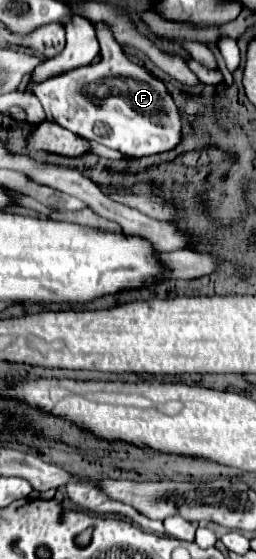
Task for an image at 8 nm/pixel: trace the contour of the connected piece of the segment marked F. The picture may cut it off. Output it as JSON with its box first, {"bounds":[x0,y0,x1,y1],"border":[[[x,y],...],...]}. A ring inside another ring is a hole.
{"bounds":[35,23,183,158],"border":[[[97,23],[94,27],[101,44],[101,60],[97,64],[49,78],[45,82],[45,90],[35,92],[45,108],[47,120],[53,120],[87,140],[119,150],[131,158],[175,150],[183,138],[183,122],[173,96],[159,78],[151,76],[143,66],[125,56],[105,23]],[[103,80],[105,98],[95,98],[95,94],[91,94],[91,86],[99,86]]]}

